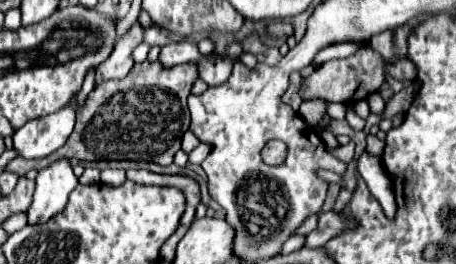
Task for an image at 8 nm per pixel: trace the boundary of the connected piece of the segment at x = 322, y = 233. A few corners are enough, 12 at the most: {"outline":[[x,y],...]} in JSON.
{"outline":[[337,212],[319,214],[305,248],[321,248],[345,226]]}

